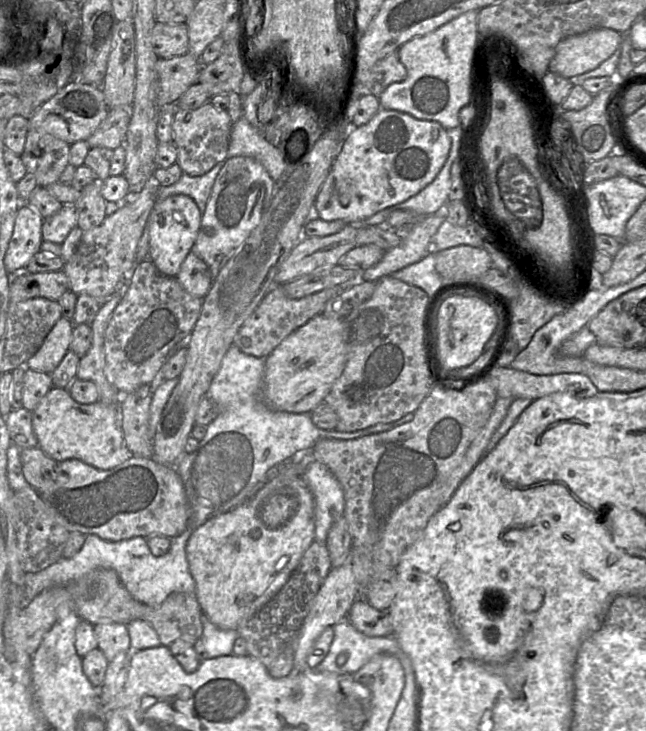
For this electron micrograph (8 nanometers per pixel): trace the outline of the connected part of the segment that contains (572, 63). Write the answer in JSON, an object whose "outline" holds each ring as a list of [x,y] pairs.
{"outline":[[[595,28],[559,42],[549,64],[552,71],[571,78],[598,67],[621,45],[622,34],[610,28]]]}

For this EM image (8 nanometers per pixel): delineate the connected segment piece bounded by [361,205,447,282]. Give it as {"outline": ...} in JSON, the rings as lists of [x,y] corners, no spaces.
{"outline":[[[446,205],[436,213],[411,226],[401,238],[401,243],[386,251],[382,259],[361,273],[367,282],[377,282],[385,276],[416,263],[429,253],[429,245],[440,225],[447,220]]]}

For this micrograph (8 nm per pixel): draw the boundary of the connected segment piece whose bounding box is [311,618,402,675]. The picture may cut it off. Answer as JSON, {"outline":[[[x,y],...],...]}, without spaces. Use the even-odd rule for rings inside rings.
{"outline":[[[348,619],[333,626],[334,639],[325,659],[314,669],[339,675],[355,674],[375,655],[402,655],[394,636],[369,637],[359,632]]]}

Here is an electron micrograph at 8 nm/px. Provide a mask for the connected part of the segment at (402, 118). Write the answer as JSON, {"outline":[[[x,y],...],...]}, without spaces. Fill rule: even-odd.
{"outline":[[[381,108],[368,123],[352,127],[348,132],[317,194],[314,214],[324,221],[342,220],[346,224],[361,224],[377,212],[408,200],[430,184],[444,166],[450,148],[448,131],[438,122],[419,120],[407,113]],[[342,192],[350,195],[347,205],[340,201]]]}

